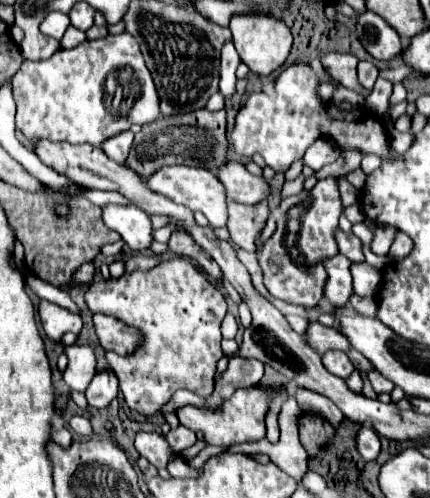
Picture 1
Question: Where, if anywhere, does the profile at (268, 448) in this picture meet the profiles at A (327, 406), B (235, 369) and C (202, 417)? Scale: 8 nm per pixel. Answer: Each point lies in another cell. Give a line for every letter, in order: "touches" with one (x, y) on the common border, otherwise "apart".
A: touches (297, 403)
B: apart
C: touches (246, 442)

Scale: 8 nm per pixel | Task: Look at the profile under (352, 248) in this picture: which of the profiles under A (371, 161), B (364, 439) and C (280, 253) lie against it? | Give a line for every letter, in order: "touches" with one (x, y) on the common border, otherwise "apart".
A: apart
B: apart
C: touches (335, 239)

